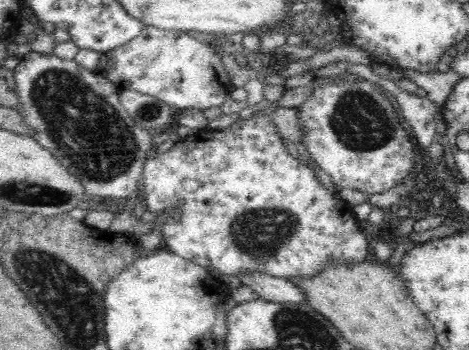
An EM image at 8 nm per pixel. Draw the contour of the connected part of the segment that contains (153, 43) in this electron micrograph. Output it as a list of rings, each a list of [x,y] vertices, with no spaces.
[[[145,26],[140,35],[126,45],[121,45],[101,55],[98,66],[94,71],[99,76],[104,75],[105,79],[117,85],[119,90],[133,88],[139,93],[152,95],[159,101],[170,105],[177,112],[188,108],[201,111],[212,107],[219,108],[222,103],[227,101],[227,97],[234,88],[220,55],[214,52],[214,47],[189,37],[185,31],[165,30],[154,26]]]

